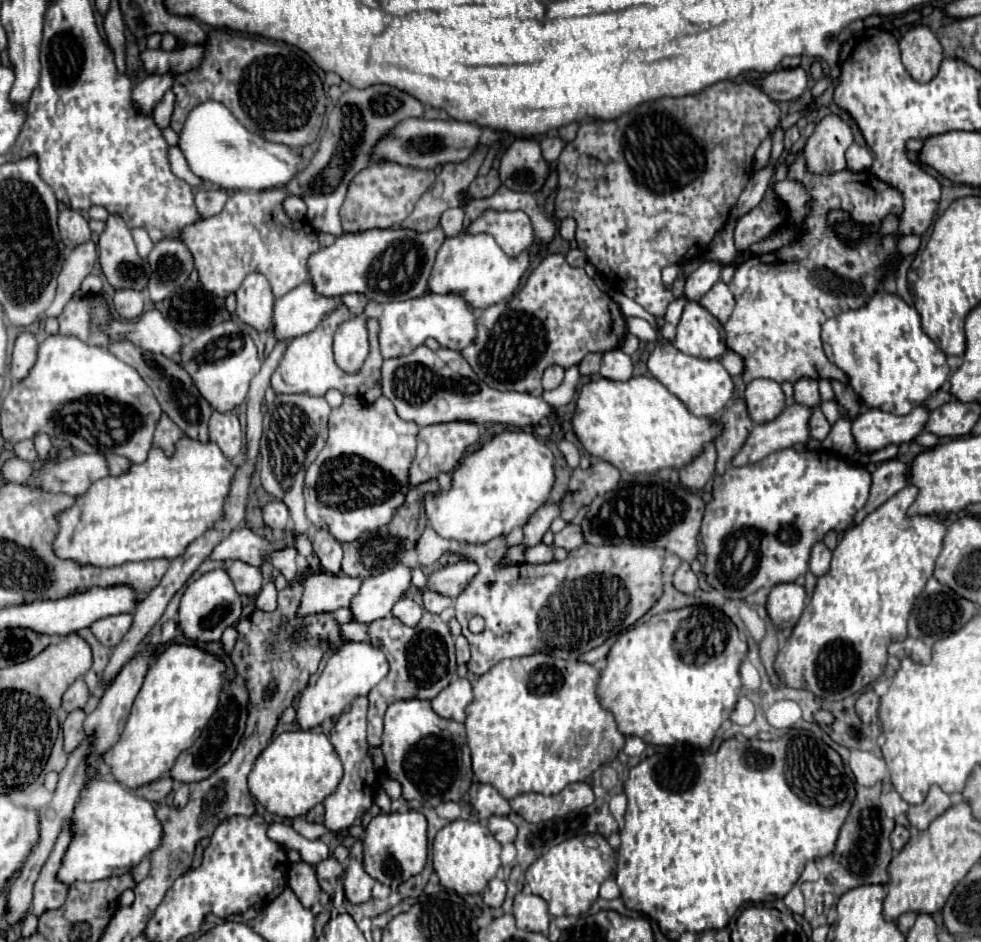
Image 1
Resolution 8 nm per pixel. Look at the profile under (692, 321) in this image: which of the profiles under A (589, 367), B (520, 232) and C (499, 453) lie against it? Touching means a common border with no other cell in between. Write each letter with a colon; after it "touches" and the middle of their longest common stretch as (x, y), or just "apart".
A: apart
B: apart
C: apart

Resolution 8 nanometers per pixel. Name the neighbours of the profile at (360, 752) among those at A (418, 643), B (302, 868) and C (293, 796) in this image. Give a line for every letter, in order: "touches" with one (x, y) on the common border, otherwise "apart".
A: touches (365, 722)
B: apart
C: touches (341, 764)

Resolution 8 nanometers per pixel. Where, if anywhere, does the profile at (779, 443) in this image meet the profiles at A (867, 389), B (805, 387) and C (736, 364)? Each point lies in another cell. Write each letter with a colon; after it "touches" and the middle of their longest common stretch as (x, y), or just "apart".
A: apart
B: touches (801, 403)
C: apart

